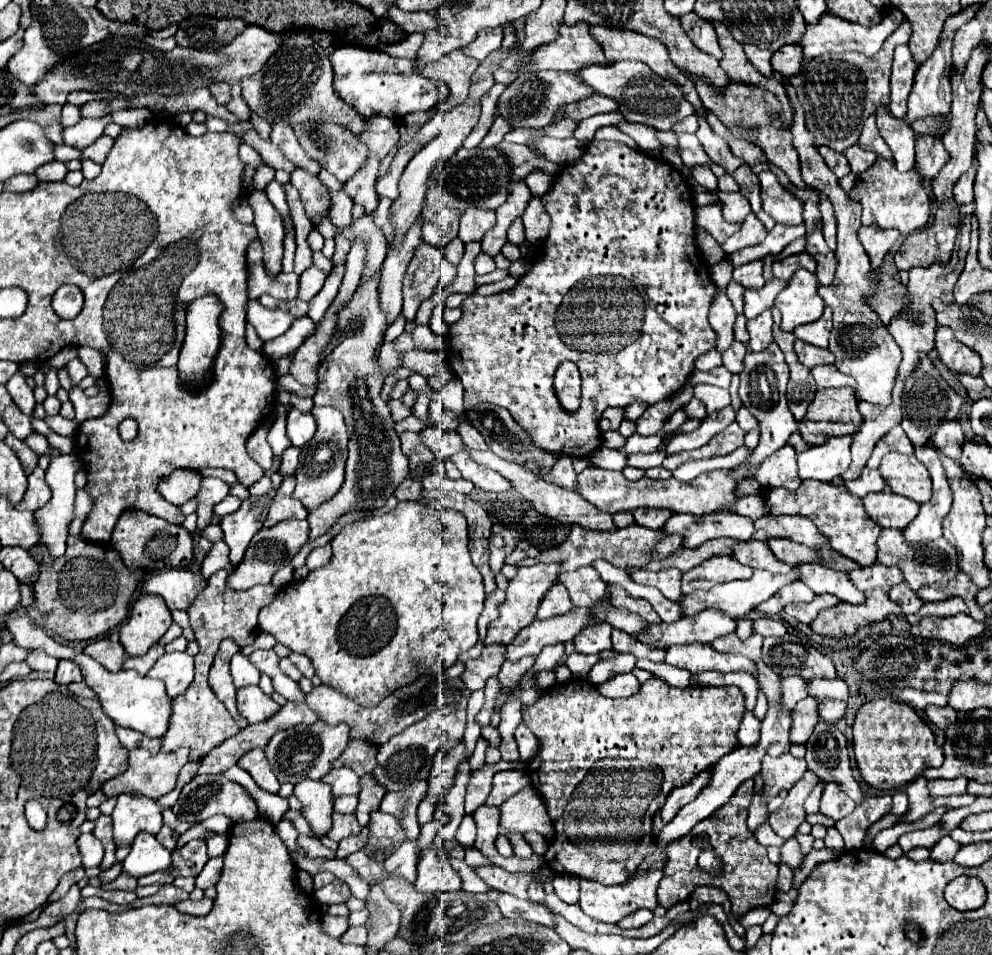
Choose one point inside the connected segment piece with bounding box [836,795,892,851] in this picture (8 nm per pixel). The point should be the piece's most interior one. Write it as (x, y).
(852, 829)

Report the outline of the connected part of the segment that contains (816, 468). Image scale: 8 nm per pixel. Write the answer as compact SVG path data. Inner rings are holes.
M850 435L832 437L826 445L816 445L798 453L798 475L816 481L832 481L834 477L840 477L850 465L850 441Z

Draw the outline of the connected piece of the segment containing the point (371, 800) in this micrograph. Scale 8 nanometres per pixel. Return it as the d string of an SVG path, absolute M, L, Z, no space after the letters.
M370 775L360 777L360 785L362 785L362 793L358 795L360 803L356 809L356 819L358 819L360 827L366 827L370 821L370 813L380 807L380 801L386 795L386 791Z

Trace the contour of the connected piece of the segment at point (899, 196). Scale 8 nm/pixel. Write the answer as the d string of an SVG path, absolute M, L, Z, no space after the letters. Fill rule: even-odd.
M878 159L866 173L860 173L848 195L852 201L858 201L862 205L864 227L878 225L880 229L898 229L902 235L908 235L926 227L930 219L930 197L922 181L918 181L912 171L900 173L894 163L888 163L884 159Z

